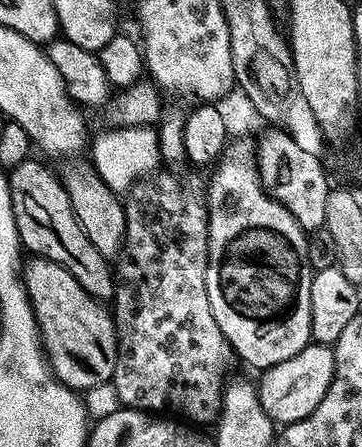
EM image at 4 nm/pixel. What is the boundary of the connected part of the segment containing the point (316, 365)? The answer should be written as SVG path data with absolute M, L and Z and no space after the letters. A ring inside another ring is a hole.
M310 344L303 348L303 352L295 352L291 360L283 360L283 364L275 364L270 370L260 375L261 382L256 383L259 404L263 404L263 412L275 424L288 424L298 422L307 417L323 400L327 388L333 379L332 346Z

